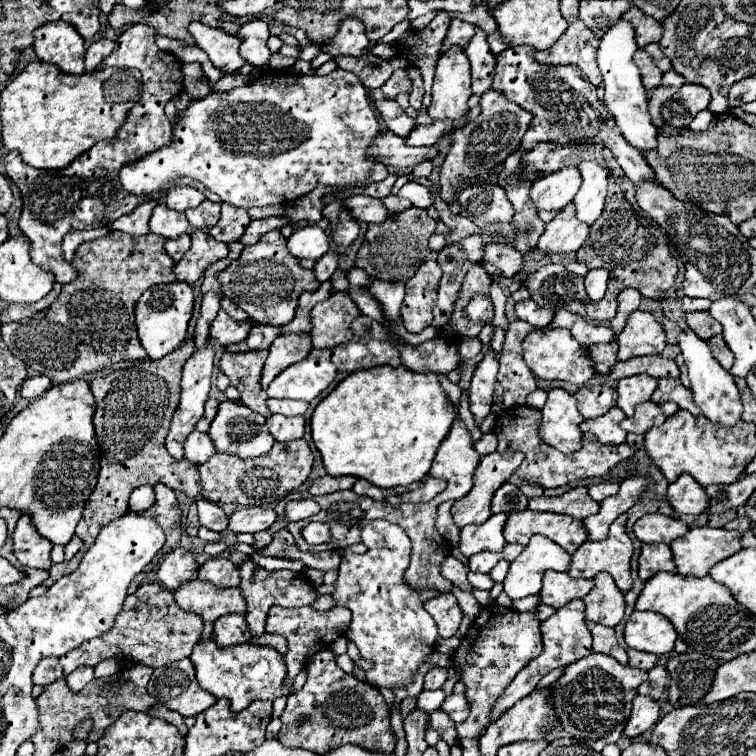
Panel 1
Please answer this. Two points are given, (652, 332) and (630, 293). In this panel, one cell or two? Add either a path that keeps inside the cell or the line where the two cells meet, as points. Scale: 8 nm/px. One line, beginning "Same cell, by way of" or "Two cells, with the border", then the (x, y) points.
Two cells, with the border (620, 332), (624, 329), (628, 316), (632, 312), (639, 310)

